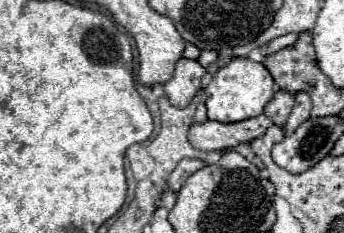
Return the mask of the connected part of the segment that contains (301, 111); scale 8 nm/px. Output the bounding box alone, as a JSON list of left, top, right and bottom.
[285,92,311,134]

